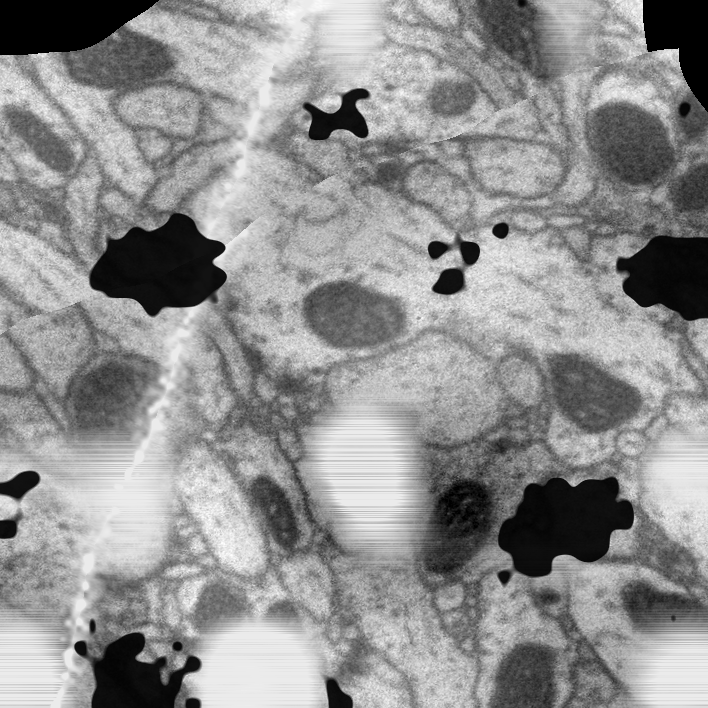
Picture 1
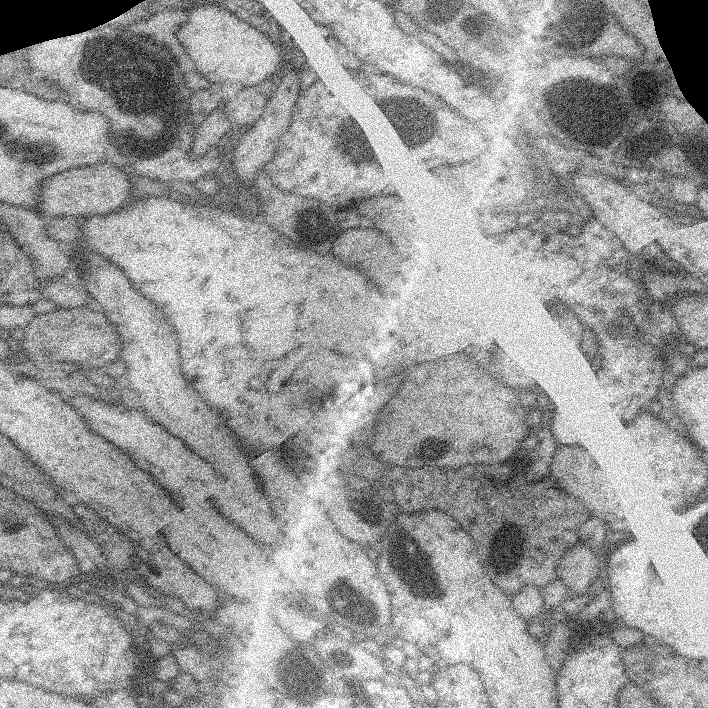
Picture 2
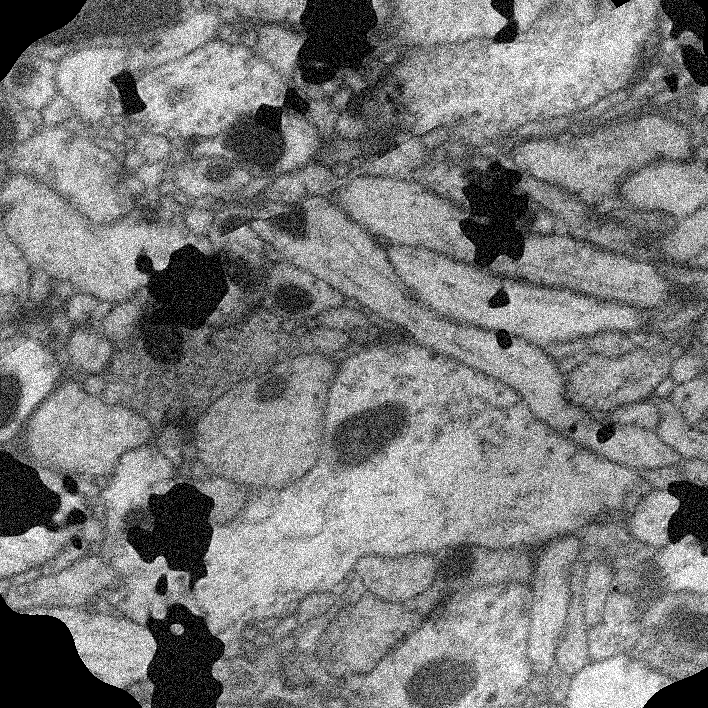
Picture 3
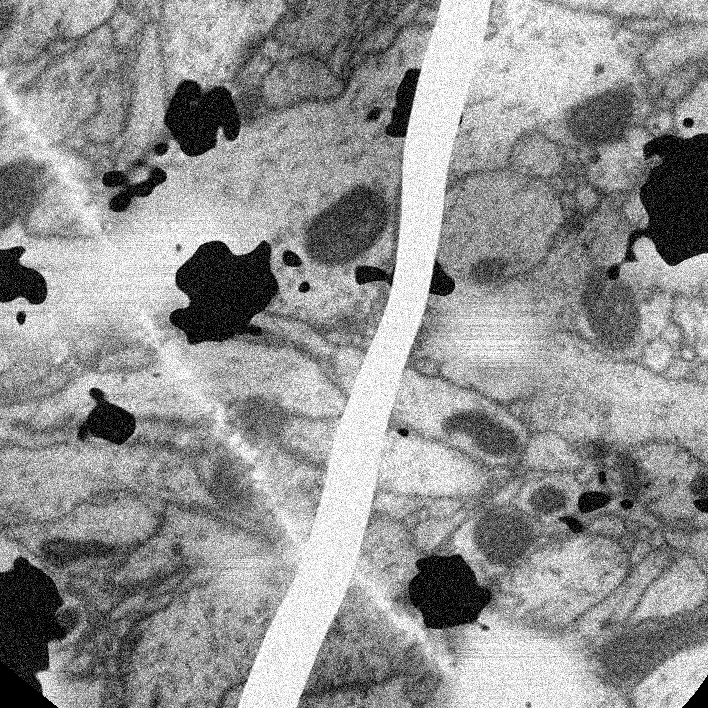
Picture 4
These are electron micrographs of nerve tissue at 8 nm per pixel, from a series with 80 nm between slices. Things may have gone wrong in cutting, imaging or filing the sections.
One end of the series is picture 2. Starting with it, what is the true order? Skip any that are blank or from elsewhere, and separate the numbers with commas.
2, 3, 4, 1

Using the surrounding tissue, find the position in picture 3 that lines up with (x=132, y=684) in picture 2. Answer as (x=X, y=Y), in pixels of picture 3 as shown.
(x=405, y=83)

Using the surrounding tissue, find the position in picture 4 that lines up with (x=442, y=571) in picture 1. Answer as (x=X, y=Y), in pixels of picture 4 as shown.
(x=631, y=348)

